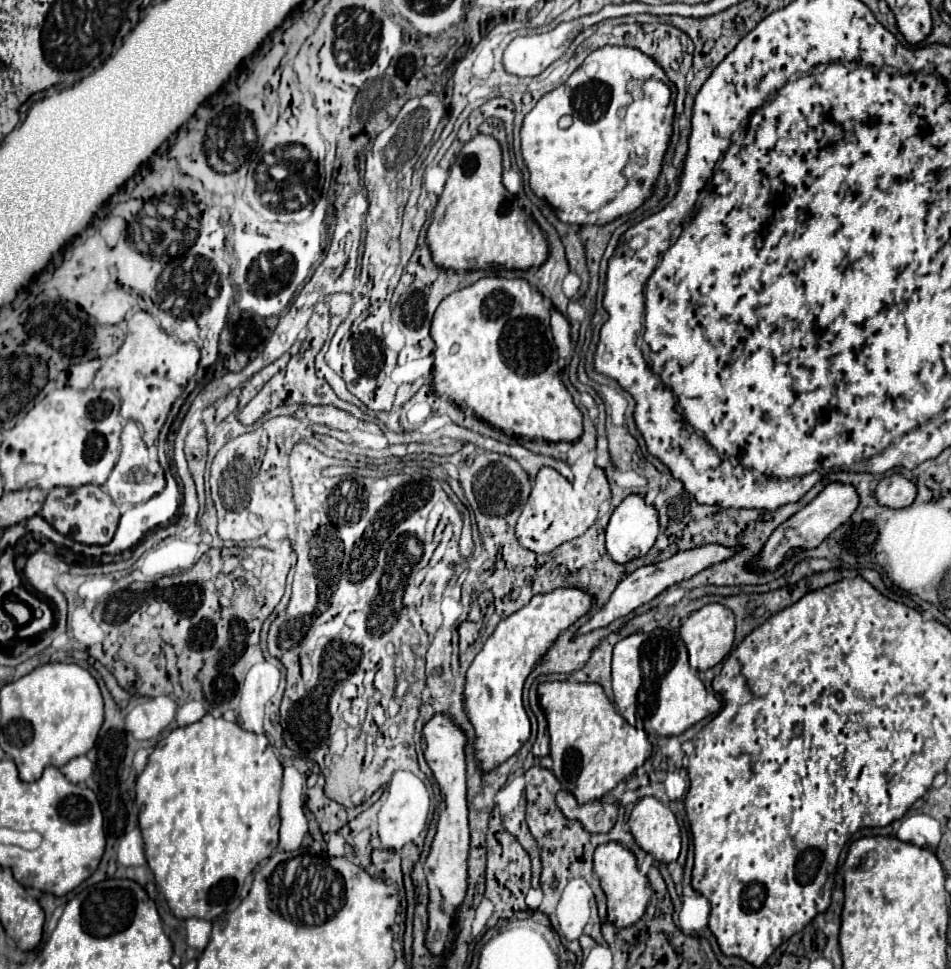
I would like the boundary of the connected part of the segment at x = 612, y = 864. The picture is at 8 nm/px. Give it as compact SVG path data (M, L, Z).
M620 842L600 844L594 852L594 872L600 878L600 886L608 898L608 920L618 928L638 922L646 910L652 888L648 878L640 874L636 866L636 856Z

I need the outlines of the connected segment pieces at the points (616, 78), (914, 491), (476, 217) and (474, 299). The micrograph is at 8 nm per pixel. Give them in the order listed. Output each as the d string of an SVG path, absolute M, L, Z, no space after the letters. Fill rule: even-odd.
M604 46L604 48L598 48L594 52L588 54L588 58L584 60L584 64L562 84L558 86L556 90L548 92L546 96L542 96L538 100L538 104L532 108L532 112L526 114L524 118L524 124L522 124L522 130L520 130L520 138L522 138L522 158L524 158L524 164L530 172L530 188L532 192L538 196L538 198L544 198L554 210L556 210L556 216L560 222L564 224L608 224L612 220L616 220L618 216L624 216L624 214L630 214L634 212L638 206L642 206L650 196L652 196L652 190L654 190L654 184L660 176L660 168L662 168L662 162L664 162L664 156L666 156L666 150L670 146L670 138L672 138L672 122L674 122L674 84L670 84L666 72L662 72L662 68L658 68L658 64L654 60L650 60L650 56L638 52L636 48L628 48L628 46ZM564 114L570 114L574 118L574 124L566 130L560 130L558 128L558 120L564 116Z
M892 474L880 480L876 488L876 500L888 508L906 508L918 496L918 488L912 480L902 474Z
M474 136L456 156L432 214L426 242L440 268L490 270L502 266L506 270L528 270L546 262L548 242L540 226L536 222L534 228L530 226L530 218L504 188L502 150L492 136Z
M496 276L496 278L482 278L482 280L478 280L472 286L466 286L462 290L452 292L450 296L446 296L440 302L440 306L434 312L434 320L432 320L432 326L430 326L430 336L432 336L434 344L436 344L436 348L434 348L434 390L438 394L446 394L456 404L466 402L474 410L476 416L484 418L490 426L502 430L508 436L544 438L548 442L574 442L574 440L578 440L582 436L582 412L574 406L570 392L566 390L566 386L558 378L558 364L556 364L558 348L556 348L552 332L550 332L550 308L546 304L544 296L538 290L532 290L526 280L518 280L518 278L510 280L510 278L500 278L500 276ZM504 358L516 358L516 370L510 368Z

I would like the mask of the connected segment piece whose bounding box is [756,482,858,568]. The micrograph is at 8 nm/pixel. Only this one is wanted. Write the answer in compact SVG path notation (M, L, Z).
M832 482L828 484L808 506L804 506L800 512L796 512L792 518L788 518L784 524L780 524L768 542L762 548L762 554L758 556L760 568L774 568L784 560L784 554L792 548L816 548L820 546L830 532L834 532L838 526L842 526L850 516L854 514L854 508L858 508L858 492L854 492L852 484Z

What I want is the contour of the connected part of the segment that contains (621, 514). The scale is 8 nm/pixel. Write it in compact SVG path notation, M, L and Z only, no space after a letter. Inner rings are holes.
M630 494L610 516L610 522L606 526L606 550L614 562L630 562L638 556L646 556L646 552L654 546L658 532L658 510L652 504L646 504L640 494Z

